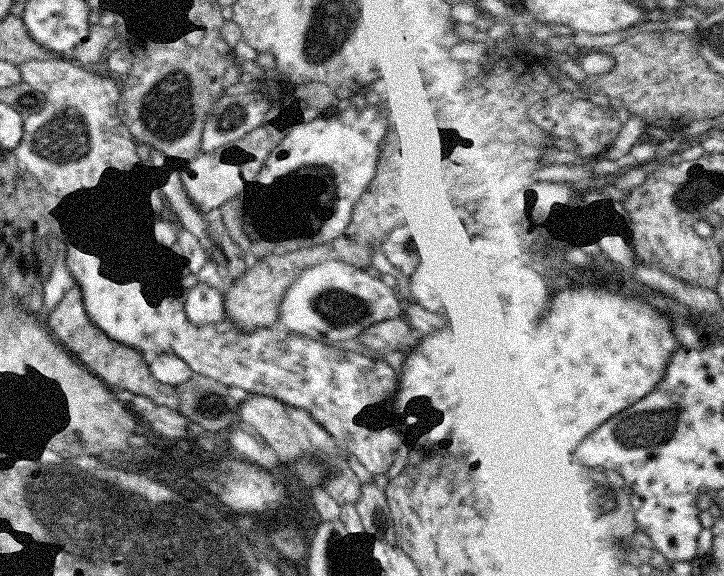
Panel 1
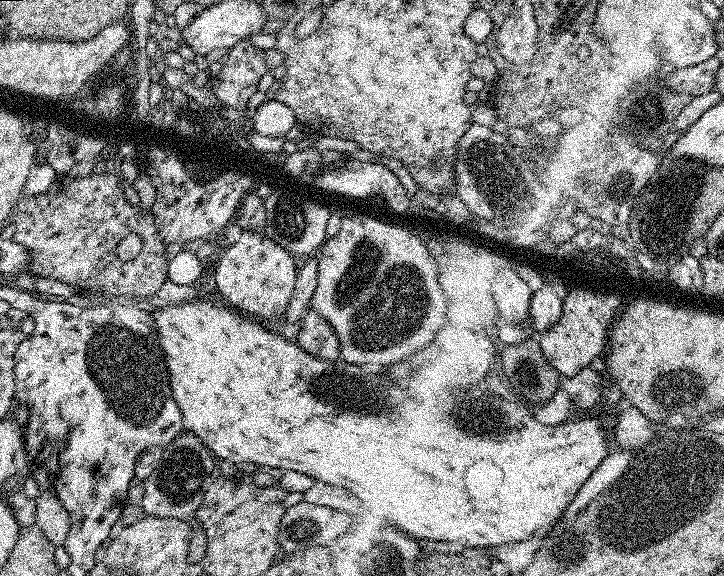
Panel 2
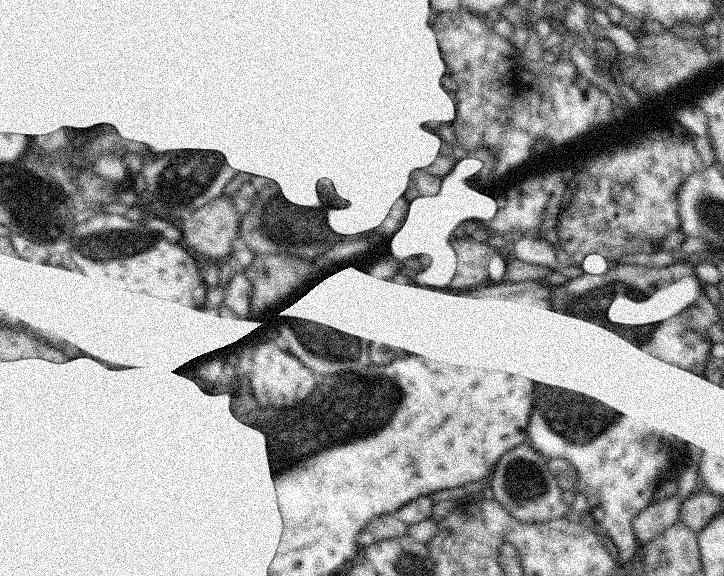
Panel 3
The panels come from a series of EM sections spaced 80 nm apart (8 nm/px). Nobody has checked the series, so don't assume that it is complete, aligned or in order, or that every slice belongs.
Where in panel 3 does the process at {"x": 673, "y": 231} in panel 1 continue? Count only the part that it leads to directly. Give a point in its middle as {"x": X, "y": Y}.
{"x": 653, "y": 154}

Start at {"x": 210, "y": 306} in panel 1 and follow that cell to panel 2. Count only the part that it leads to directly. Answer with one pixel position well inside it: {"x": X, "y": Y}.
{"x": 511, "y": 295}

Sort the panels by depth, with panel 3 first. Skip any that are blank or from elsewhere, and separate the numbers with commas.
3, 2, 1

